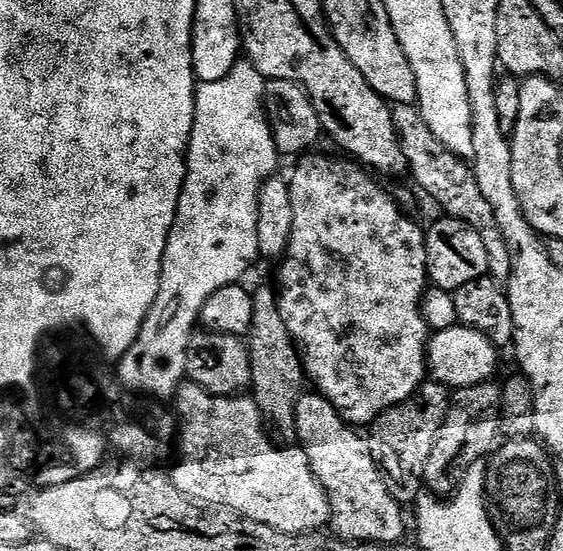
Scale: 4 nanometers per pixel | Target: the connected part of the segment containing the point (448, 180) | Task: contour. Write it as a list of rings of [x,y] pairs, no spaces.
[[[399,104],[392,109],[392,114],[393,122],[397,127],[397,138],[401,141],[401,149],[405,155],[408,175],[413,175],[414,182],[445,211],[442,213],[446,217],[462,220],[473,227],[475,234],[479,234],[479,238],[483,238],[483,246],[487,246],[489,277],[499,285],[508,285],[511,278],[511,256],[507,254],[507,242],[503,242],[503,234],[495,222],[495,214],[491,214],[491,205],[487,203],[487,198],[483,198],[483,193],[479,191],[472,167],[462,157],[445,148],[443,142],[439,142],[439,138],[435,138],[435,134],[431,134],[429,127],[422,122],[420,111],[416,107]]]

